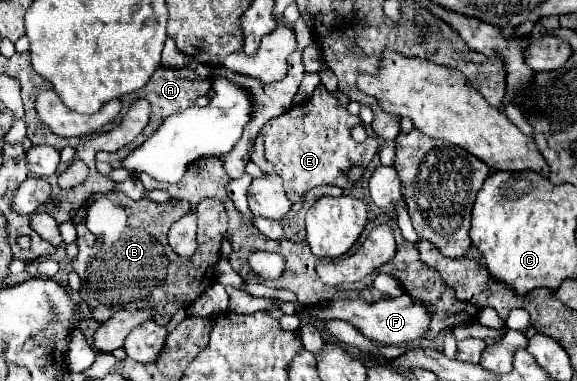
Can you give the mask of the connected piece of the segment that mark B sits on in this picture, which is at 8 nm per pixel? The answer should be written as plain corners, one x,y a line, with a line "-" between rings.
95,193
87,201
87,215
77,225
77,245
79,253
73,259
73,269
81,279
81,299
87,303
91,317
99,323
109,321
113,313
119,309
141,309
141,307
157,307
159,305
159,323
167,325
171,317
193,303
213,281
213,267
219,261
219,249
223,235
227,233
227,211
219,199
203,199
197,205
197,251
191,257
179,257
169,241
167,233
173,225
173,201
153,203
149,199
133,201
133,205
121,205
113,199
111,193

